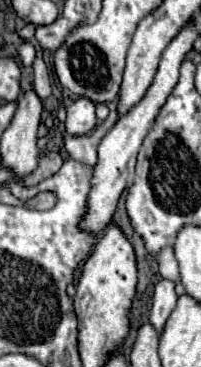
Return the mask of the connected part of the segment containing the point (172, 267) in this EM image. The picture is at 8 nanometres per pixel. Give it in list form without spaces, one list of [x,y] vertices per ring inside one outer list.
[[[163,247],[163,251],[159,251],[159,255],[155,257],[155,261],[157,261],[159,273],[161,273],[163,277],[175,281],[175,283],[177,283],[177,293],[183,295],[185,289],[183,289],[183,285],[179,285],[179,283],[181,283],[181,281],[179,281],[179,263],[177,263],[177,259],[175,259],[173,249],[171,249],[171,247]]]

